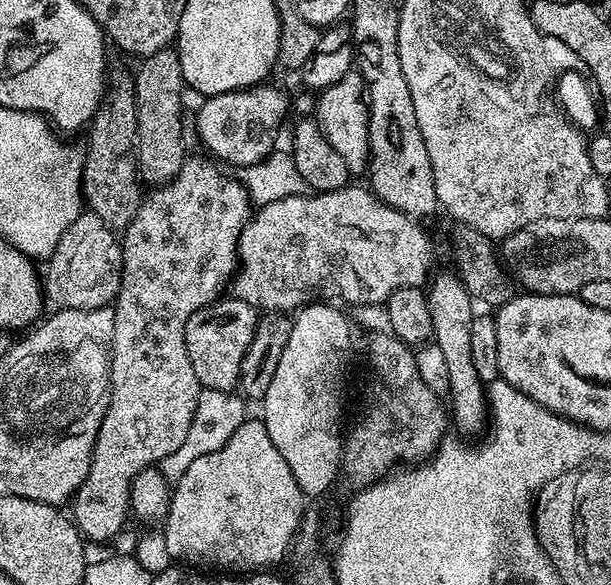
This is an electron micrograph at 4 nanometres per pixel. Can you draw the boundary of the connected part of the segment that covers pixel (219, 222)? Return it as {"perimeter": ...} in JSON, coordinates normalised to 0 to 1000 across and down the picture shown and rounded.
{"perimeter":[[[301,270],[290,303],[283,303],[273,313],[242,325],[247,328],[242,333],[239,328],[232,335],[218,378],[211,381],[198,402],[201,475],[196,480],[195,504],[185,516],[188,562],[185,566],[185,590],[182,591],[182,684],[175,694],[172,713],[165,720],[165,733],[159,740],[159,754],[152,768],[142,819],[129,831],[123,851],[113,862],[115,885],[129,903],[129,913],[136,916],[137,923],[147,926],[151,921],[155,928],[169,928],[173,921],[185,920],[200,904],[201,892],[206,891],[208,884],[211,885],[213,836],[219,817],[232,803],[265,793],[267,785],[277,781],[277,774],[283,774],[283,768],[295,764],[296,754],[303,754],[304,744],[309,742],[309,726],[316,726],[316,706],[322,699],[329,663],[322,651],[322,638],[316,638],[316,622],[309,617],[309,597],[303,597],[303,556],[309,549],[309,542],[316,542],[316,535],[322,535],[322,528],[340,525],[373,496],[391,450],[391,407],[414,366],[411,338],[404,335],[404,325],[398,321],[396,311],[390,304],[376,306],[363,292],[367,287],[357,277],[347,275],[344,270],[339,272]]]}

